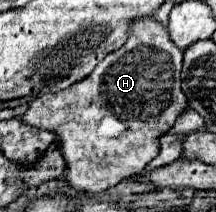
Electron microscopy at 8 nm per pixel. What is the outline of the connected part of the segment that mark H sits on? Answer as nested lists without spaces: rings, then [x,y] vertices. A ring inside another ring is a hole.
[[[141,16],[139,20],[131,22],[129,38],[123,48],[107,54],[87,78],[71,84],[67,90],[37,96],[21,120],[29,126],[41,126],[57,136],[59,150],[67,164],[65,182],[71,188],[91,194],[103,192],[129,176],[141,174],[147,162],[159,152],[157,138],[163,136],[175,124],[177,116],[187,108],[187,98],[181,90],[181,64],[183,50],[175,48],[167,26],[155,20],[155,16]],[[105,118],[111,118],[111,130],[99,130],[99,124]]]

